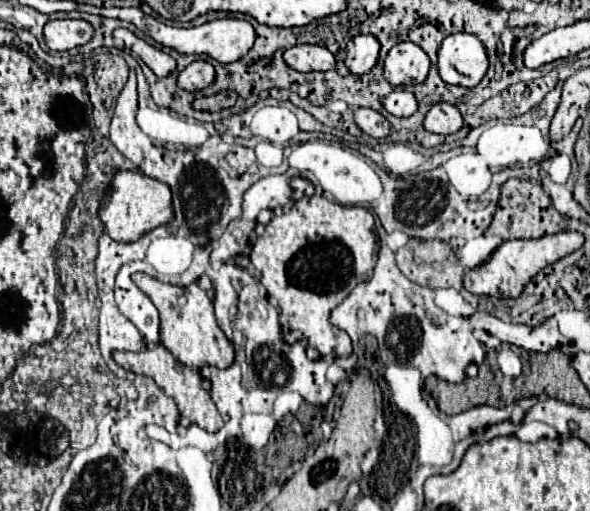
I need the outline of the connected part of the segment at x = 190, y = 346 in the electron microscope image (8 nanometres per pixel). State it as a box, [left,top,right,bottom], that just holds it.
[134,274,234,368]

